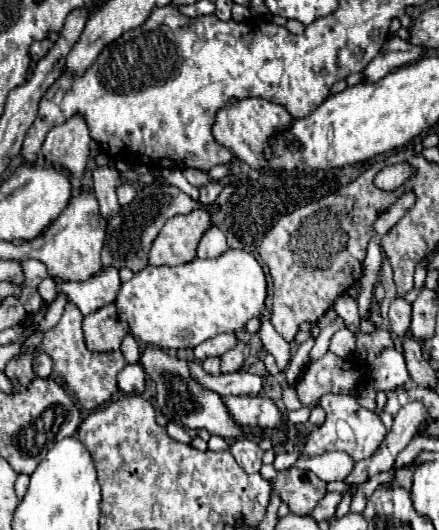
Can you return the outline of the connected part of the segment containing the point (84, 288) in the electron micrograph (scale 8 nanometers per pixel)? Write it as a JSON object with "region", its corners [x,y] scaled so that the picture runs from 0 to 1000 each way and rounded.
{"region":[[[232,504],[219,519],[210,519],[200,530],[191,534],[137,534],[128,530],[128,542],[132,549],[150,553],[155,564],[191,591],[214,591],[219,583],[237,579],[237,575],[251,575],[264,557],[269,557],[269,545],[273,545],[273,519],[269,519],[269,508],[264,504]]]}

